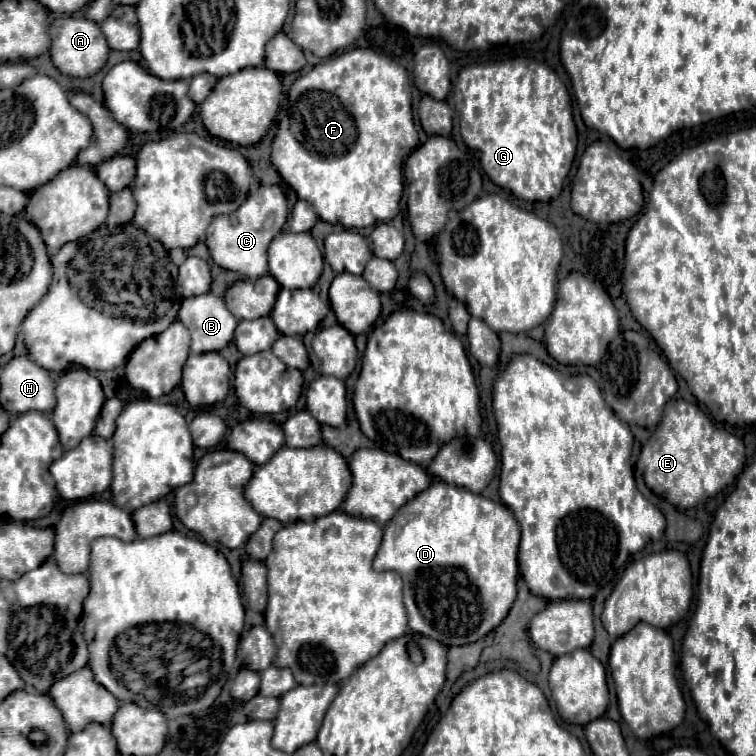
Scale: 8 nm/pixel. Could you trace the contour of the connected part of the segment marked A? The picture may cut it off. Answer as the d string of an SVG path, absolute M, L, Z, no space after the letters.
M65 16L65 18L57 18L53 24L51 24L51 60L53 64L67 76L73 76L73 78L87 78L87 76L93 76L97 74L105 62L107 62L107 56L109 56L109 46L107 46L107 40L101 32L101 28L87 20L87 18L73 18L73 16Z

